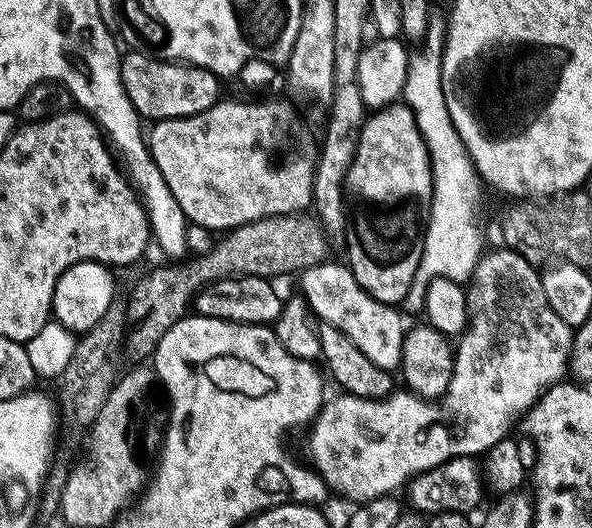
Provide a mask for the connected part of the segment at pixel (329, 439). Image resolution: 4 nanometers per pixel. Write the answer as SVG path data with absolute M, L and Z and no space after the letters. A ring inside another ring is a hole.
M500 247L494 253L486 252L481 257L473 271L472 280L468 282L467 292L465 294L465 307L469 310L469 319L464 333L460 334L459 340L455 345L455 356L453 359L453 378L449 384L449 389L444 397L440 398L439 403L433 399L422 399L415 393L408 391L394 391L388 397L374 399L371 397L355 397L352 395L337 395L324 402L320 413L313 418L309 433L309 457L313 460L311 464L312 472L321 476L330 490L333 489L341 497L346 497L352 503L364 503L374 501L376 497L387 497L396 494L397 488L404 486L414 475L425 473L428 469L433 469L436 465L442 465L444 461L449 461L452 457L473 457L474 455L484 454L495 443L506 440L509 427L513 420L532 409L535 402L541 398L541 394L549 388L550 385L558 384L566 376L569 368L569 352L573 346L575 336L574 330L555 311L551 311L551 303L547 303L547 295L543 291L541 282L541 273L534 262L528 261L523 254L518 253L516 249Z

